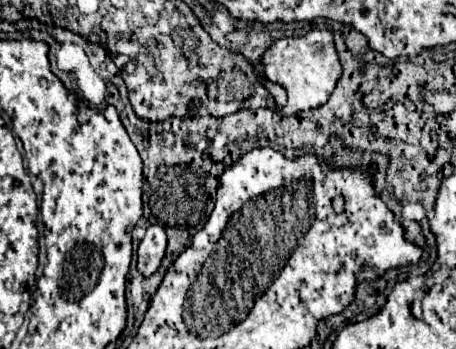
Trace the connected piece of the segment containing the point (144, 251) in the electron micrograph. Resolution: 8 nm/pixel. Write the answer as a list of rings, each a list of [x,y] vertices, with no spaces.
[[[150,225],[138,247],[138,269],[142,275],[150,277],[158,267],[166,251],[166,231],[164,225]]]

